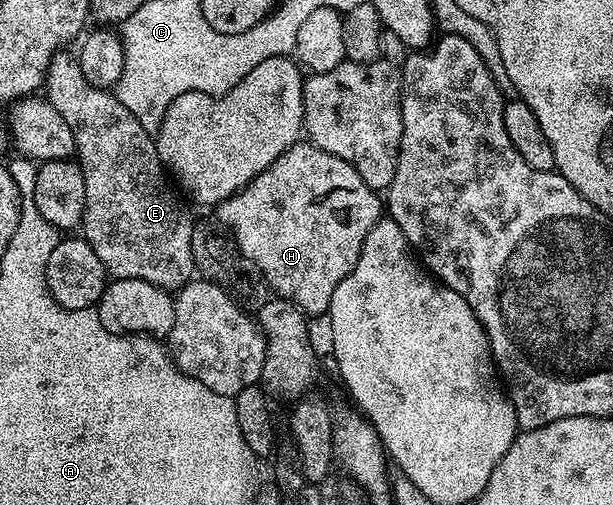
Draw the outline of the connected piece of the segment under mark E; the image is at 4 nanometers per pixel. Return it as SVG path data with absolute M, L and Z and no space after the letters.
M62 49L52 57L45 82L45 98L65 117L65 125L73 129L77 159L85 177L85 213L81 224L82 238L101 257L108 276L117 279L140 279L149 281L172 293L186 286L196 274L193 257L193 229L196 220L191 219L187 207L171 192L168 172L165 170L155 148L152 132L147 131L121 105L110 90L94 87L81 73L81 65L70 50Z

